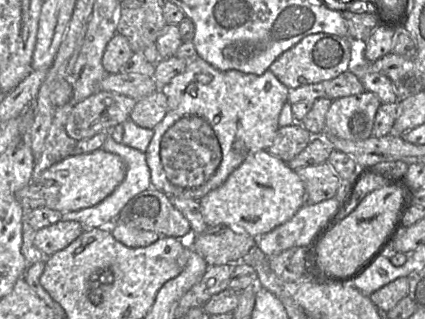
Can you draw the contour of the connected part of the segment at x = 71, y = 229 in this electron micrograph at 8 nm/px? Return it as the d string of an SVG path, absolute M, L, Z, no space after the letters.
M58 221L55 224L43 227L36 231L34 245L49 257L54 253L66 248L85 229L77 221Z

